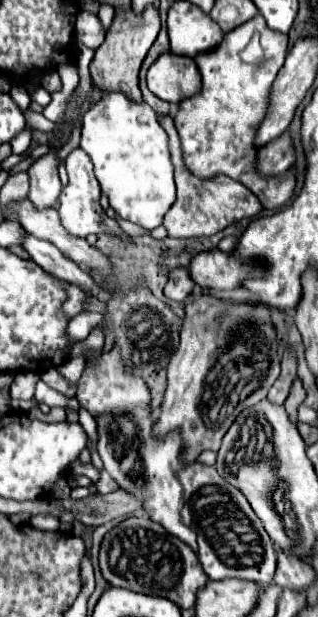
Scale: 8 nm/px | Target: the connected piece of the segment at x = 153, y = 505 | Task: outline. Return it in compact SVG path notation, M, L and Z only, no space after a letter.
M117 349L101 355L97 365L87 363L79 379L77 401L97 421L97 449L103 467L121 489L133 491L133 495L143 495L143 509L155 523L163 525L171 535L193 547L209 579L237 577L261 585L273 583L277 571L277 549L263 529L261 519L257 519L245 495L225 483L215 467L201 463L181 467L181 439L177 439L177 435L169 435L165 443L153 439L149 389L141 379L125 373Z

